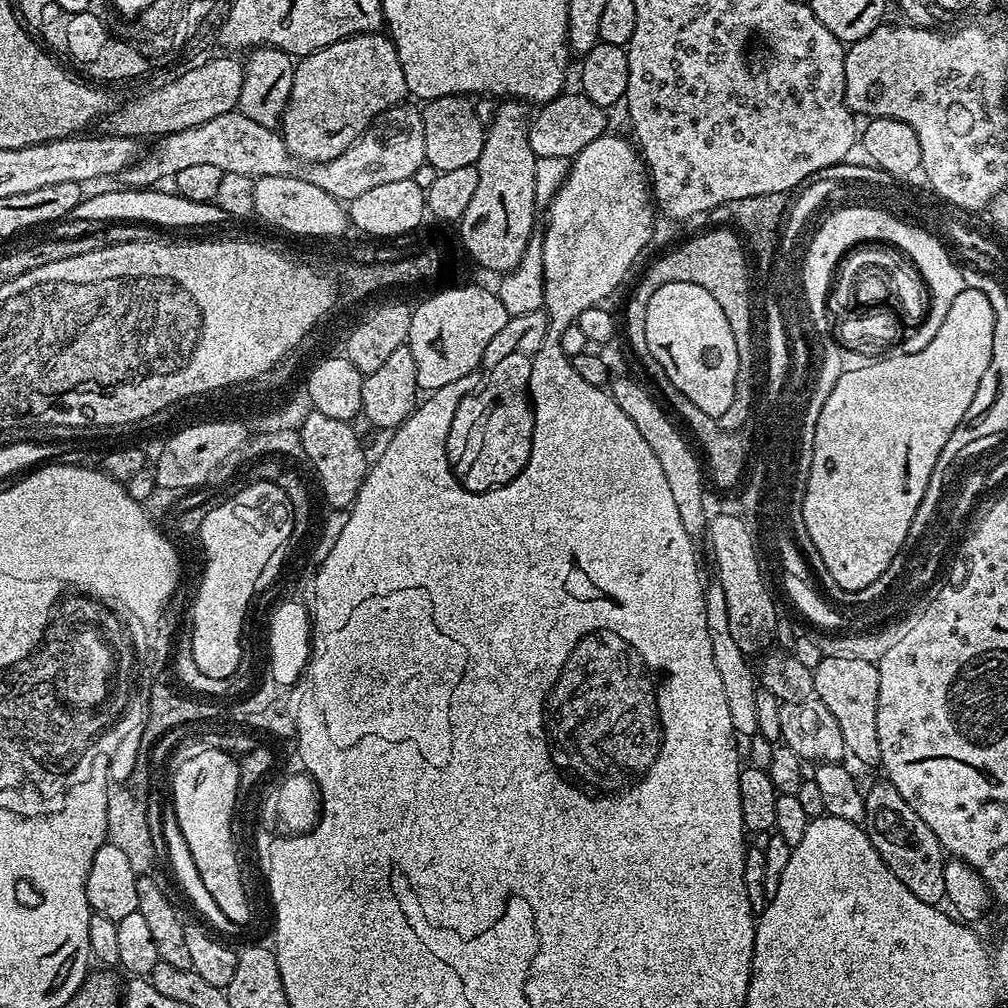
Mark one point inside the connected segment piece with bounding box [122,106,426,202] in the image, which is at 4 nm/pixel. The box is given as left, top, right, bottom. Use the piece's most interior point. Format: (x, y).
(234, 143)

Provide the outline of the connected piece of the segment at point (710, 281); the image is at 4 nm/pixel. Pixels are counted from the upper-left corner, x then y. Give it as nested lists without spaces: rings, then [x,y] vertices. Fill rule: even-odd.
[[[716,226],[709,232],[700,232],[697,236],[689,238],[685,244],[669,250],[665,256],[660,256],[644,272],[644,277],[636,284],[628,305],[624,308],[622,316],[622,332],[628,335],[628,344],[632,352],[642,358],[648,356],[646,346],[646,306],[650,306],[650,298],[654,298],[654,290],[658,286],[666,286],[666,282],[694,282],[694,286],[702,286],[714,297],[714,302],[723,305],[731,321],[736,341],[739,341],[740,359],[742,363],[742,376],[739,379],[739,395],[733,404],[732,411],[725,417],[729,426],[740,423],[744,418],[743,412],[747,407],[749,393],[749,341],[748,341],[748,304],[747,288],[745,288],[744,259],[741,259],[741,250],[737,247],[736,240],[728,235],[722,226]]]

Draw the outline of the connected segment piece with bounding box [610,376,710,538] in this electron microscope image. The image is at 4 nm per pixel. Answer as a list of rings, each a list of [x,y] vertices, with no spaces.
[[[628,376],[615,380],[613,379],[610,384],[611,394],[618,402],[618,406],[622,406],[626,418],[630,418],[630,422],[634,422],[634,426],[638,426],[638,434],[642,434],[642,438],[646,438],[650,450],[654,450],[654,458],[658,458],[658,462],[662,465],[662,474],[666,474],[666,483],[670,485],[674,503],[678,506],[678,518],[682,518],[682,527],[686,529],[688,536],[703,537],[708,531],[710,512],[704,509],[706,472],[702,467],[701,457],[698,452],[698,457],[696,457],[695,450],[688,445],[689,437],[687,435],[684,437],[676,429],[677,421],[671,416],[672,421],[664,413],[665,405],[655,395],[652,397],[638,381],[631,380]]]

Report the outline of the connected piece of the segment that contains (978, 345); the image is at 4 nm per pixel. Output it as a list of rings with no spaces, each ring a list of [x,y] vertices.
[[[964,287],[962,294],[958,294],[958,298],[954,298],[954,302],[950,302],[950,310],[946,310],[946,318],[942,318],[942,326],[938,326],[936,333],[923,341],[919,347],[909,350],[905,356],[885,356],[873,359],[871,362],[861,363],[864,364],[861,368],[850,369],[849,367],[842,372],[837,384],[830,391],[830,396],[822,406],[821,413],[818,414],[817,428],[814,430],[813,458],[810,463],[801,512],[808,535],[807,543],[814,549],[823,571],[827,573],[837,589],[841,588],[842,591],[851,592],[851,594],[862,592],[864,587],[870,586],[872,582],[882,577],[894,556],[902,548],[902,544],[906,541],[906,534],[910,531],[911,522],[918,513],[919,503],[926,494],[927,483],[930,482],[935,463],[938,462],[939,455],[942,454],[943,447],[946,446],[950,436],[954,434],[955,428],[963,422],[963,416],[969,409],[974,394],[978,391],[982,374],[990,364],[994,341],[994,322],[994,309],[986,294],[981,290]]]

